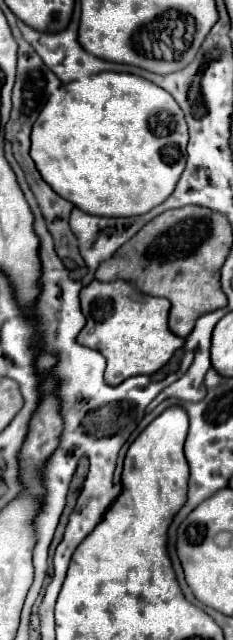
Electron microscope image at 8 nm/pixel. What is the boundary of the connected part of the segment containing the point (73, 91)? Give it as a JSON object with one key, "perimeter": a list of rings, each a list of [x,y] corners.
{"perimeter":[[[99,72],[55,90],[31,132],[31,150],[41,178],[65,200],[93,216],[139,216],[163,204],[185,168],[187,122],[169,92],[125,72]]]}

